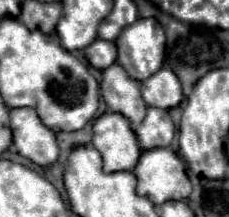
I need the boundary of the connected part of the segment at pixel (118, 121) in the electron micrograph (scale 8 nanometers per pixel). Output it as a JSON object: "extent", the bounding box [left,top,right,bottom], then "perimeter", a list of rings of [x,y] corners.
{"extent":[92,112,140,170],"perimeter":[[[106,112],[94,122],[92,144],[104,158],[104,170],[132,170],[140,156],[140,146],[130,122],[116,112]]]}

